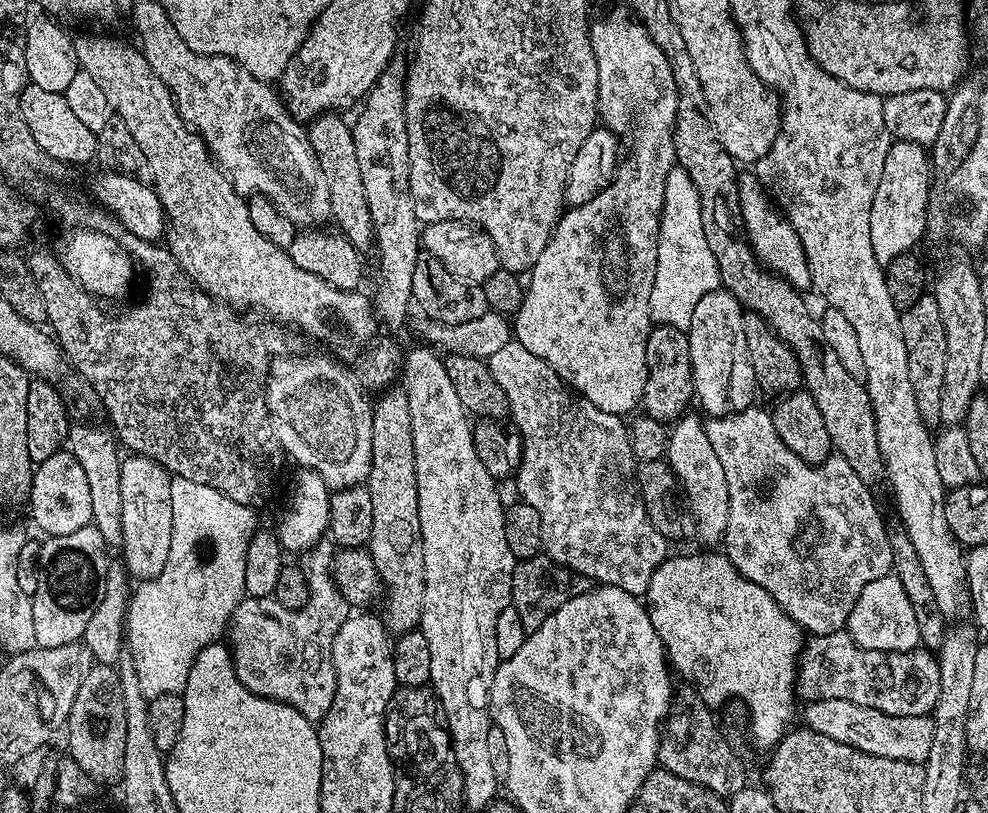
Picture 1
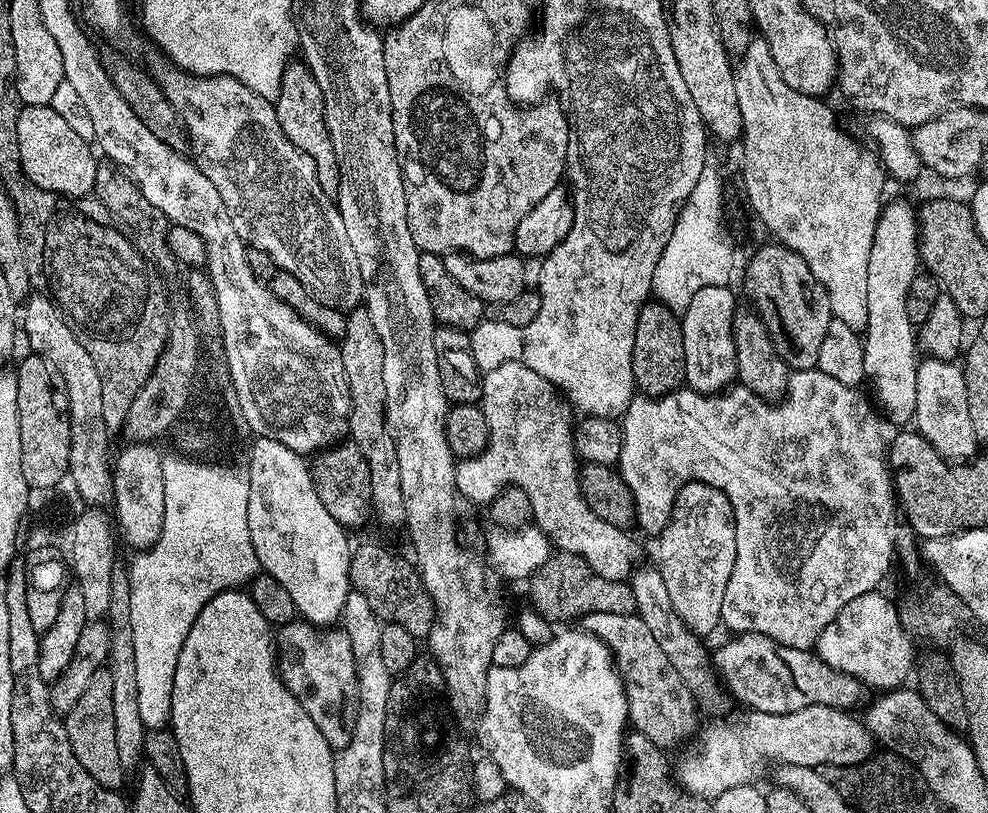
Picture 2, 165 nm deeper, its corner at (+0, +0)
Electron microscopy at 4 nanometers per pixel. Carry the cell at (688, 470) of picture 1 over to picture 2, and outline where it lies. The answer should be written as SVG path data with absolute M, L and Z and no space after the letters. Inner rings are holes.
M685 483L672 501L667 526L655 540L654 567L661 572L678 618L694 635L707 637L707 632L721 627L726 582L730 582L730 574L734 571L736 523L726 494L709 484Z

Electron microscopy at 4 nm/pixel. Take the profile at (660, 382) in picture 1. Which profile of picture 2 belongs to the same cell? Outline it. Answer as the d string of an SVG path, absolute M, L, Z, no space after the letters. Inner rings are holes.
M649 299L638 310L638 326L634 330L632 369L637 389L646 396L665 396L684 384L686 346L682 338L681 317L670 311L659 300Z

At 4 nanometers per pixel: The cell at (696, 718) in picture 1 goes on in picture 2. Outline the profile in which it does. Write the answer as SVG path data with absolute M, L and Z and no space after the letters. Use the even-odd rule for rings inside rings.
M592 612L583 617L582 628L608 645L609 653L614 657L614 667L623 681L624 694L628 699L628 719L635 731L646 734L646 738L650 738L650 742L662 750L668 750L671 744L679 745L693 733L697 727L696 699L677 671L670 666L669 659L640 616Z

